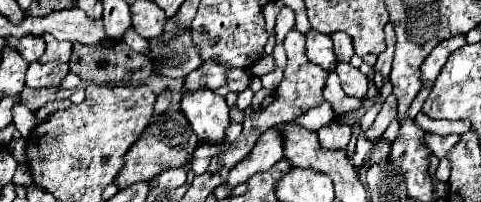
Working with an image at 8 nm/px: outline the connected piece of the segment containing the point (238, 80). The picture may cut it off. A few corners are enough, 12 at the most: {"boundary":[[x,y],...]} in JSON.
{"boundary":[[230,69],[228,89],[240,93],[248,89],[250,69]]}

